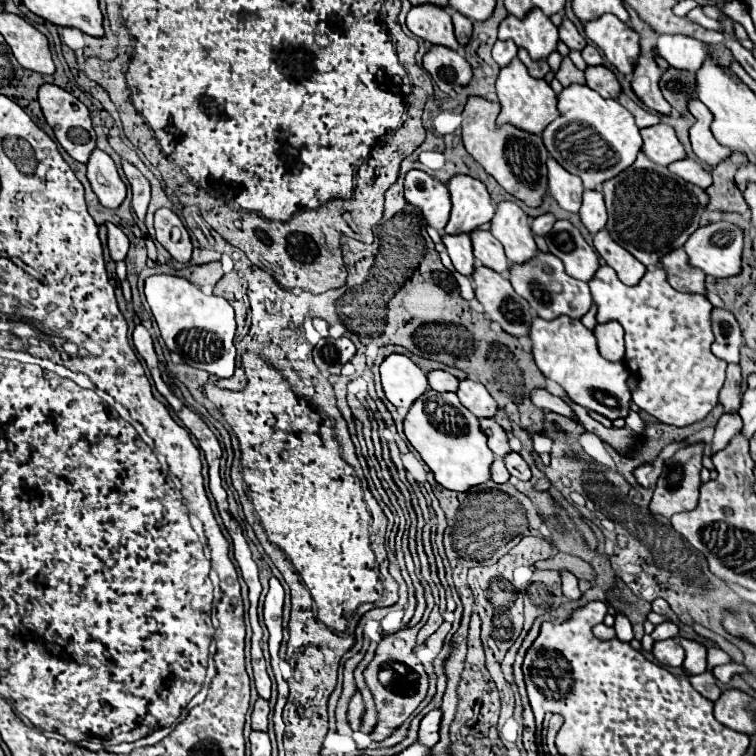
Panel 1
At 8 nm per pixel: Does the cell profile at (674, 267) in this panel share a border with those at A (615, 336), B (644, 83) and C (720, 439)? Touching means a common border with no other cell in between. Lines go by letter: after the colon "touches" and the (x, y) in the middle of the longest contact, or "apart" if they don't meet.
A: apart
B: apart
C: apart

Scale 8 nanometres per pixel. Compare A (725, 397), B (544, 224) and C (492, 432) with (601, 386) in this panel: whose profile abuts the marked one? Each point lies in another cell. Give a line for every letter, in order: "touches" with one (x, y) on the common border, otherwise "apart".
A: apart
B: apart
C: apart

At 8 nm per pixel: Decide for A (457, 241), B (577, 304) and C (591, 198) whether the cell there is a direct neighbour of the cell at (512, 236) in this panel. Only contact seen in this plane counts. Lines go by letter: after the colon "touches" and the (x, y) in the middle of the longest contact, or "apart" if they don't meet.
A: apart
B: touches (526, 260)
C: apart

